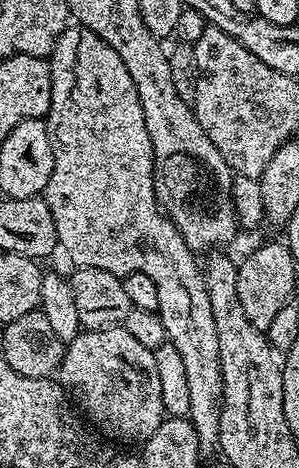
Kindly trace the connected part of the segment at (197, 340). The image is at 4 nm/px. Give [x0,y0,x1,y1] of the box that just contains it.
[43,23,223,450]

